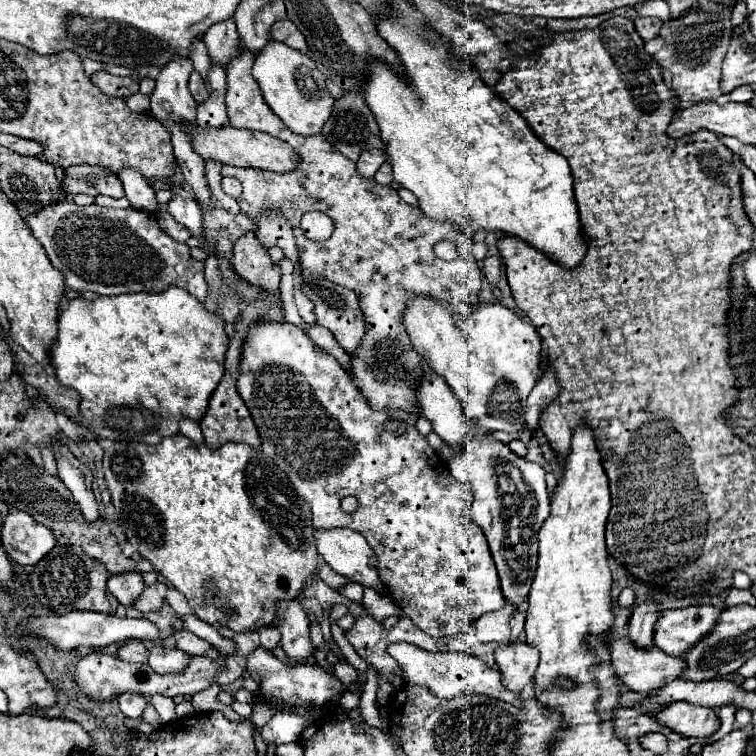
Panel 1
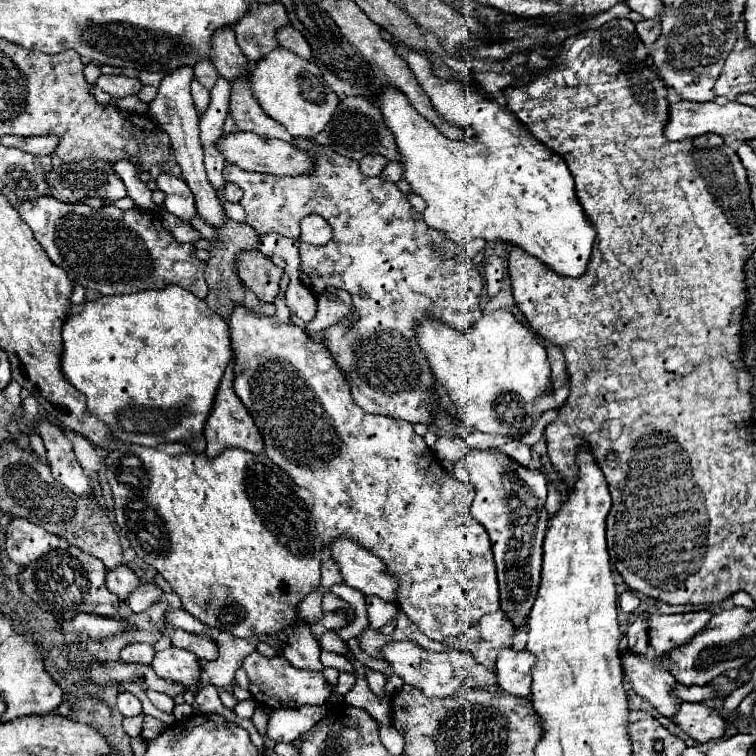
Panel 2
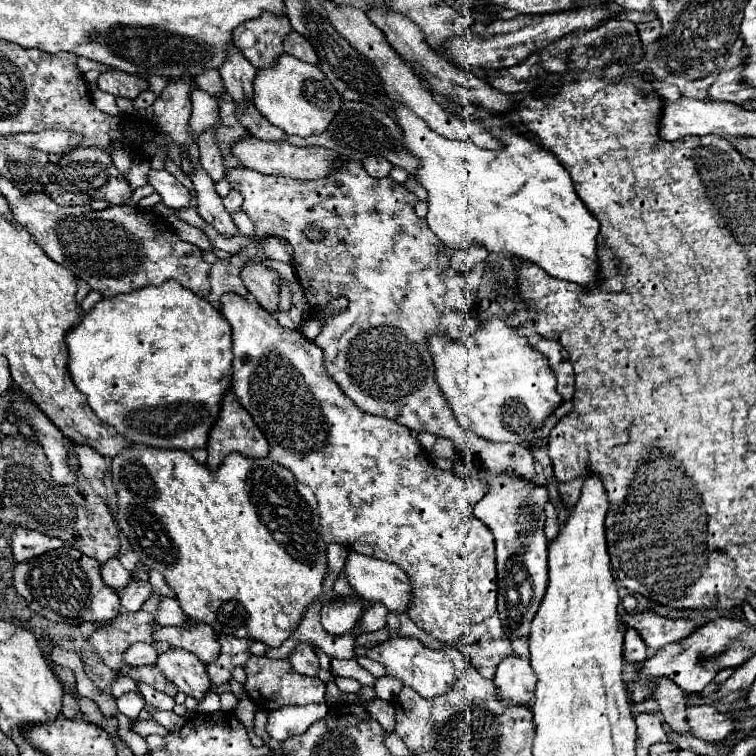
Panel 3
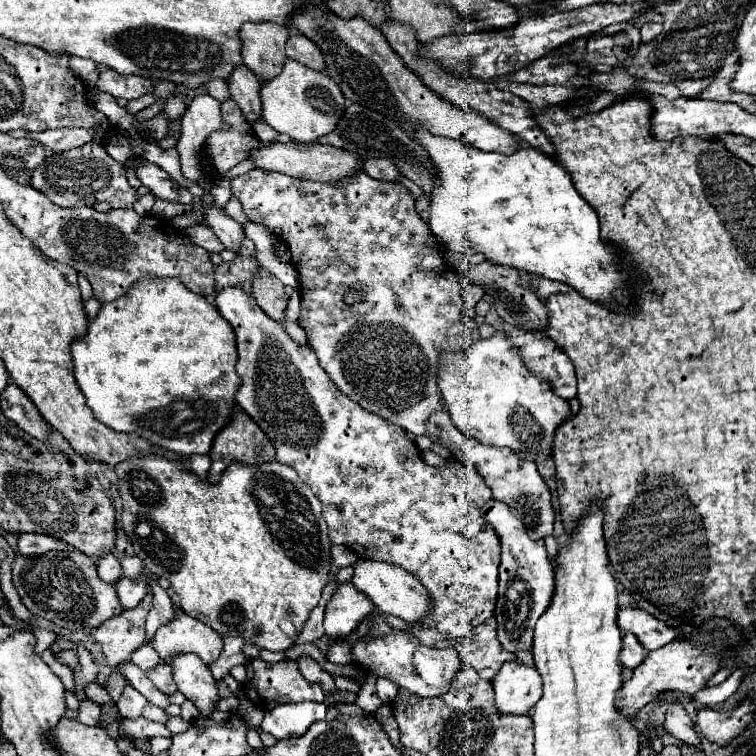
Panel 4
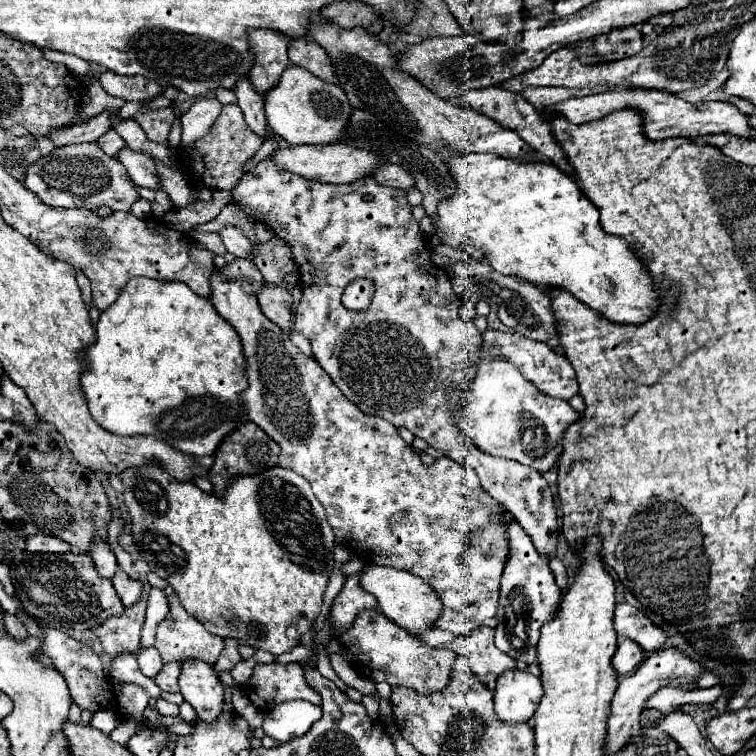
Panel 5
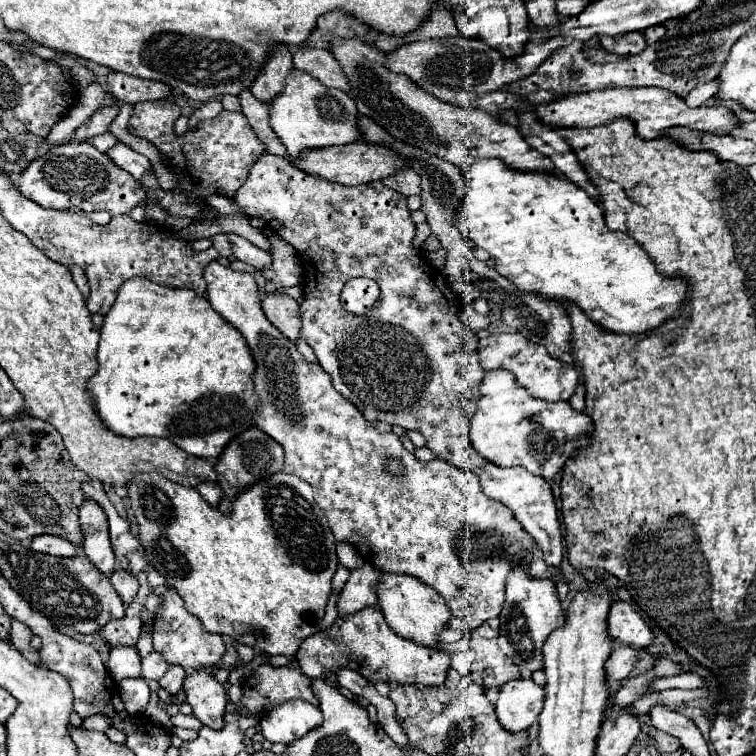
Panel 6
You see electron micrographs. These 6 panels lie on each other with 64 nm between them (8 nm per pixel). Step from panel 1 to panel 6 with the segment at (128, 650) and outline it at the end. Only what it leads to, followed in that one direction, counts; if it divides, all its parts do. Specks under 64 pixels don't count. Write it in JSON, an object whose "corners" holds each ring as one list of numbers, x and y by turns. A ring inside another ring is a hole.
{"corners":[[152,652,150,656,146,656,146,660,142,660,142,676,146,680,160,680,168,668,170,664,162,656,158,656,158,652]]}

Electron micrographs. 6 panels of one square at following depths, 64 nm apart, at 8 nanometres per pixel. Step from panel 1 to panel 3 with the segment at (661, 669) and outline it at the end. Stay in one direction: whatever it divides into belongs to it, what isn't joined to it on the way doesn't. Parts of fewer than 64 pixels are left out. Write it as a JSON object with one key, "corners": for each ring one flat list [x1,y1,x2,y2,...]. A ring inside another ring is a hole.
{"corners":[[660,678,654,684,654,694,657,704,660,706,664,721,672,732,676,734,690,734,688,722,686,722,686,699,684,692,668,678]]}

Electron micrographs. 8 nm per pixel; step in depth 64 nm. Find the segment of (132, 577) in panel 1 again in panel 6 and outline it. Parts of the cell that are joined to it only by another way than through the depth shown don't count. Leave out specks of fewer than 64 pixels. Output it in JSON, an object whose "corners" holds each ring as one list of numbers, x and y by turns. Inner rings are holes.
{"corners":[[84,500,78,518,82,526,82,552,90,558,90,562,96,564,102,574,110,576,110,572,116,568,116,562,110,546,108,518,104,508,94,500]]}

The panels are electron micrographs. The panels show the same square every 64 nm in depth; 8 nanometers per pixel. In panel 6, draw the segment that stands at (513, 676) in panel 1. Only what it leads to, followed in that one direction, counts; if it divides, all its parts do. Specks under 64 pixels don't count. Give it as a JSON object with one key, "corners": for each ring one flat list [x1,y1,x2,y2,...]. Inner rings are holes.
{"corners":[[512,680,500,688,496,716,504,730,528,730,544,706,544,690,534,680]]}

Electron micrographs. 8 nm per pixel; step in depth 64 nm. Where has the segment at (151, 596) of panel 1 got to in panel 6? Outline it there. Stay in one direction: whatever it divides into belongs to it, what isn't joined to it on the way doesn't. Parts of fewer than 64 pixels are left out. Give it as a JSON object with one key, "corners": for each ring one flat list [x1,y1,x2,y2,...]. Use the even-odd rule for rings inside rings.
{"corners":[[118,568,118,570,114,570,114,572,110,574,110,582,112,582,112,586,116,588,116,592,120,594,122,602,130,604,130,602,134,600,136,592,138,592,138,580,136,580,136,576,132,576,132,574,128,574,126,570]]}

